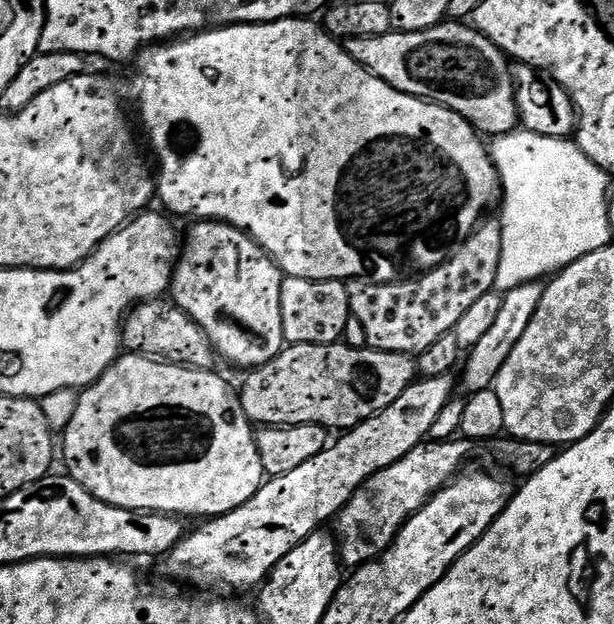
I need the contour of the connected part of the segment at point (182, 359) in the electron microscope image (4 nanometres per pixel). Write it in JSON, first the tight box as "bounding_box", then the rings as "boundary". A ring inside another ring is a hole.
{"bounding_box":[121,297,218,370],"boundary":[[[164,297],[138,302],[126,314],[121,327],[121,344],[126,351],[148,354],[151,358],[173,362],[176,366],[190,366],[192,370],[213,370],[213,362],[218,361],[217,351],[213,349],[211,340],[207,340],[203,328],[199,328],[199,324],[195,324],[183,308]]]}

